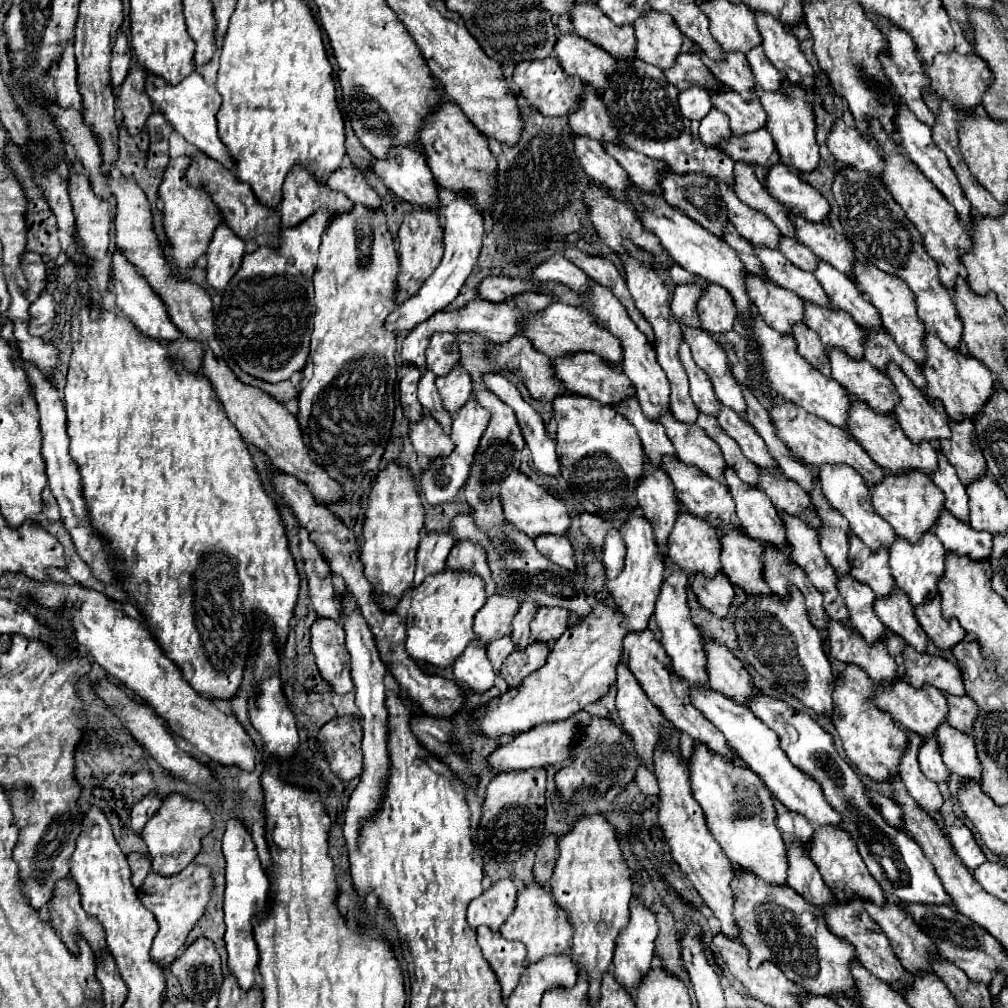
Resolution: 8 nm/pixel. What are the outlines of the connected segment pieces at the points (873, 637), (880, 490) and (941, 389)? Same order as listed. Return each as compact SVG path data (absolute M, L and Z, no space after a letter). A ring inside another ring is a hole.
M850 574L842 576L838 580L838 586L850 612L850 624L860 634L864 634L868 642L884 642L890 630L880 622L880 618L876 618L876 612L874 612L876 594L868 586L856 582Z
M922 472L886 474L884 480L872 486L870 492L874 510L896 530L900 538L912 544L920 542L924 532L932 532L932 526L936 526L936 518L940 518L940 510L944 510L944 494L934 486L930 476Z
M928 334L924 338L924 346L928 352L928 362L926 362L926 366L922 366L922 372L928 380L926 398L940 400L944 404L948 416L954 422L962 422L962 420L974 422L994 392L996 380L994 380L992 372L982 362L978 362L974 356L950 350L936 334Z

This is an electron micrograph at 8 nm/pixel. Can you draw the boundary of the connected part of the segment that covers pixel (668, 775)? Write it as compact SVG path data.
M674 732L666 734L666 750L656 752L652 772L658 778L660 786L660 826L664 838L672 850L672 858L680 866L680 870L688 876L688 880L696 886L698 894L706 902L706 906L714 912L714 916L722 922L722 934L740 940L740 926L734 920L734 890L732 880L736 878L738 866L734 866L726 854L720 850L720 844L712 838L710 830L706 830L704 812L700 812L698 802L690 792L690 772L686 762L680 758L678 752L678 736Z

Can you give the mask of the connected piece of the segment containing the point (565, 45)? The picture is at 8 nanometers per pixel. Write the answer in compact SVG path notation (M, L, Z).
M562 34L554 46L554 52L568 76L578 76L598 94L604 94L608 74L616 70L616 62L608 52L576 34Z

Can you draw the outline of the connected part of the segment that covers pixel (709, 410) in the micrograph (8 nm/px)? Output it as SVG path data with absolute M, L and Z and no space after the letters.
M686 342L680 344L680 360L688 372L690 378L690 396L698 410L708 416L716 416L716 410L720 408L720 402L716 400L716 394L712 390L712 382L704 370L700 370L690 354L690 346Z

